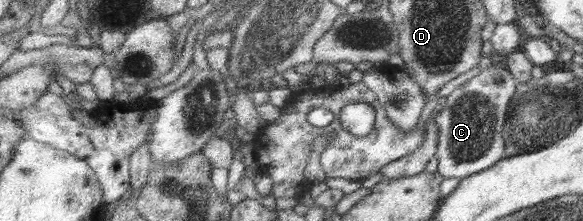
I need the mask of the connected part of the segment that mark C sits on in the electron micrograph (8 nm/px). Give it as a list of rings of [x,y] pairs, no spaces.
[[[491,64],[446,96],[441,111],[433,115],[439,131],[434,157],[441,178],[461,180],[489,168],[505,156],[502,130],[508,103],[518,84],[504,64]]]

